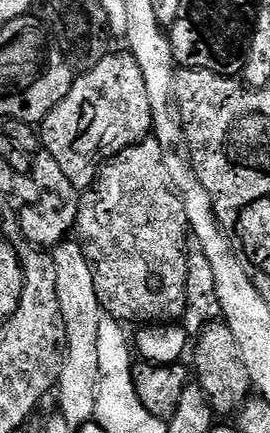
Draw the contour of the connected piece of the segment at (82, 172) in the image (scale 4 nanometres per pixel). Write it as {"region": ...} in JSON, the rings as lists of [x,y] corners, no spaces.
{"region":[[[126,50],[119,51],[116,55],[111,53],[104,54],[103,58],[96,59],[90,68],[82,73],[76,74],[75,84],[71,86],[70,93],[65,97],[65,101],[61,101],[61,105],[57,105],[50,113],[43,118],[41,124],[41,147],[47,151],[53,158],[57,160],[57,165],[61,165],[61,173],[65,173],[65,177],[69,177],[69,181],[73,181],[73,185],[80,189],[86,189],[94,183],[95,178],[99,176],[99,169],[104,163],[110,161],[117,153],[124,151],[126,147],[132,147],[135,143],[139,143],[143,139],[148,138],[153,131],[153,116],[151,114],[151,94],[147,88],[145,81],[145,73],[141,73],[141,65],[137,65],[137,61]]]}

